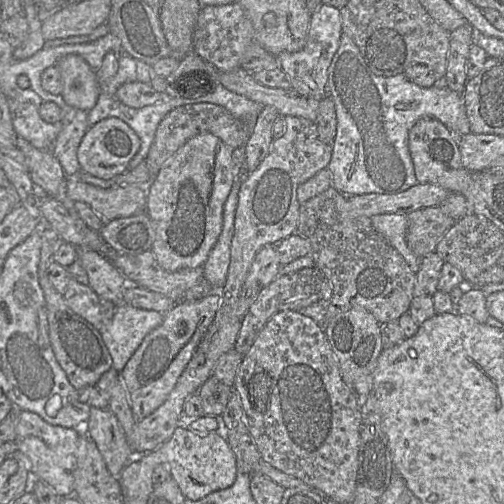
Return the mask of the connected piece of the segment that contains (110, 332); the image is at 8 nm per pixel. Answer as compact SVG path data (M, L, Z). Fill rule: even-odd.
M124 301L117 304L112 319L99 331L112 358L111 368L119 373L144 337L162 320L160 312L137 308Z

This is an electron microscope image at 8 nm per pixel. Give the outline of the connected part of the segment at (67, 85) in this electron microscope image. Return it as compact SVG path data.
M67 54L56 62L61 78L61 96L64 102L88 112L97 103L100 83L94 71L84 58L77 54Z

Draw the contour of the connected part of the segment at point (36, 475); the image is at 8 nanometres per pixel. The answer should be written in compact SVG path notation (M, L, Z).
M17 410L13 443L16 450L25 456L32 478L42 480L57 496L65 497L67 494L73 495L73 471L81 433L82 429L51 425L33 412Z

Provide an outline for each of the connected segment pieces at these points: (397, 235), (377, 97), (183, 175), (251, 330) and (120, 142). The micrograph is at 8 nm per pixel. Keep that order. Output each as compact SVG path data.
M379 214L371 218L371 222L391 246L393 246L416 274L419 270L420 259L408 247L406 232L408 227L407 215Z
M344 32L328 68L327 93L334 103L336 113L336 135L331 145L332 154L327 169L332 175L332 187L345 196L397 194L418 183L408 148L408 135L419 119L435 118L456 135L471 133L463 93L452 91L443 83L430 88L420 87L409 81L404 73L390 77L375 75L366 66L356 44Z
M199 134L189 139L152 178L146 191L145 212L155 232L150 251L162 269L175 272L202 267L221 232L224 204L234 180L234 151L213 134Z
M304 267L290 274L278 275L271 283L265 286L257 295L248 311L241 318L241 327L237 334L234 349L244 355L253 344L256 336L264 327L266 322L279 311L299 311L321 300L321 287L326 279L317 267Z
M108 117L91 125L77 149L80 170L101 179L110 179L127 170L129 161L138 152L140 139L121 119Z

